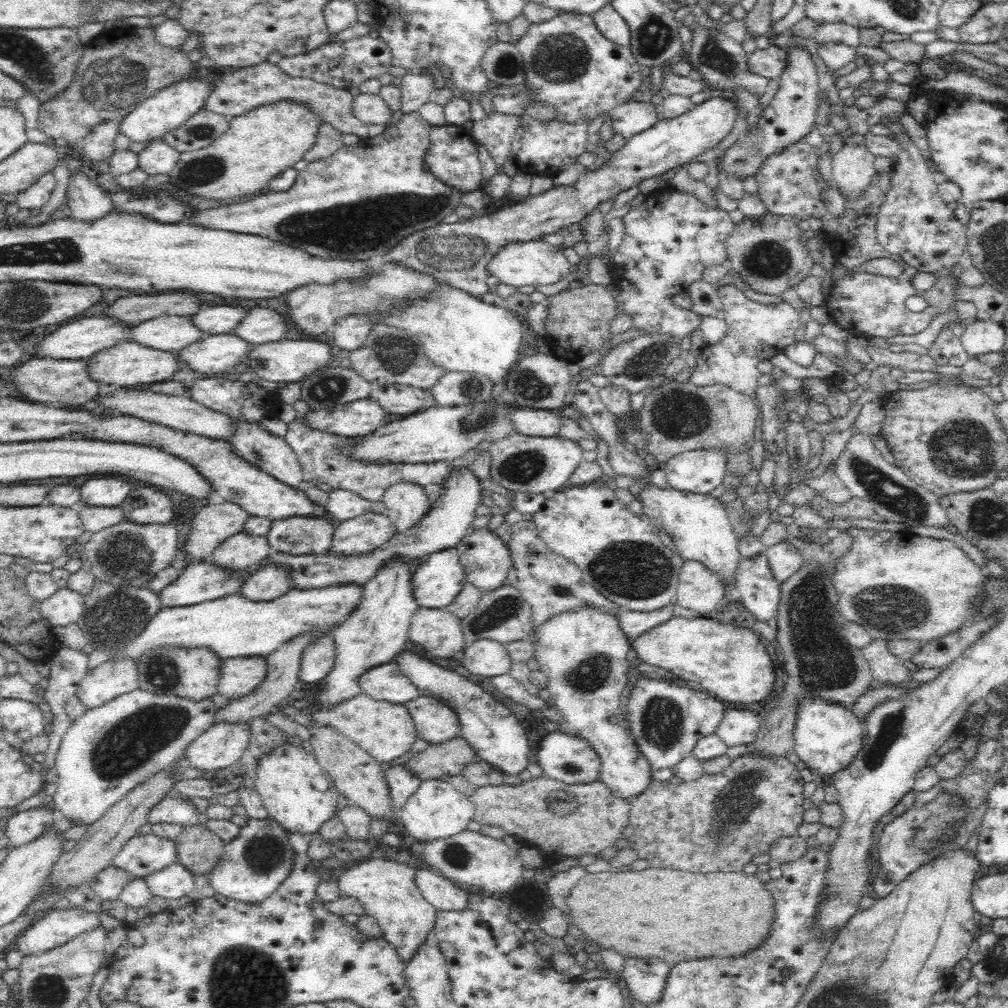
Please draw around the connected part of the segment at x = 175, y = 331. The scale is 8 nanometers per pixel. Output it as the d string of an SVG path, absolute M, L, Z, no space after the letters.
M162 315L130 327L131 341L155 350L177 353L205 338L189 316Z

